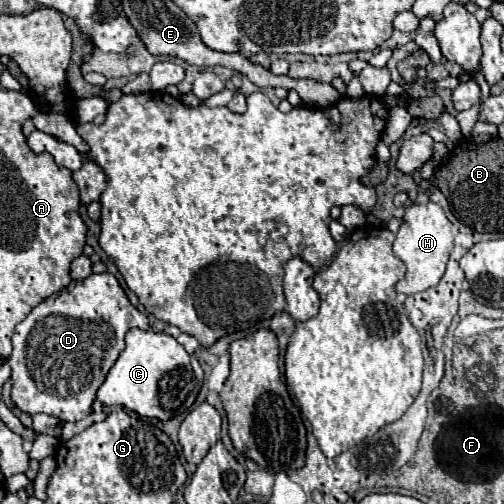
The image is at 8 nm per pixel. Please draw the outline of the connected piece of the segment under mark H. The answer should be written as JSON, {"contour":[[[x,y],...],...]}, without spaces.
{"contour":[[[435,202],[411,204],[405,210],[401,228],[399,228],[395,244],[393,244],[395,256],[399,260],[403,260],[403,264],[407,266],[407,274],[403,280],[399,280],[395,284],[395,290],[403,292],[403,294],[417,294],[417,292],[423,292],[423,290],[439,284],[451,250],[453,250],[453,224],[447,220],[443,208],[437,206]]]}

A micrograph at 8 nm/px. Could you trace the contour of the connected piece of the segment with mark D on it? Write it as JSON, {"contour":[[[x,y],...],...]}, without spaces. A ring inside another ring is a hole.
{"contour":[[[109,272],[91,274],[81,282],[71,282],[61,292],[49,296],[39,306],[35,306],[29,316],[17,324],[13,334],[13,354],[9,356],[9,366],[13,370],[13,392],[11,398],[15,406],[27,414],[53,414],[61,422],[77,422],[83,420],[91,412],[91,404],[95,400],[95,392],[103,384],[109,368],[117,360],[119,352],[125,348],[125,332],[129,328],[149,328],[149,320],[127,300],[123,288],[117,278]]]}

